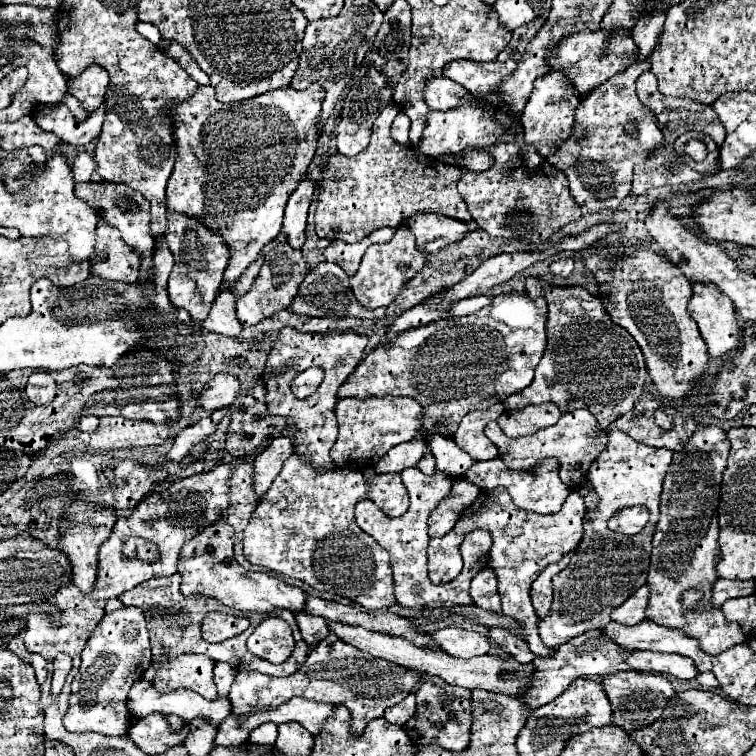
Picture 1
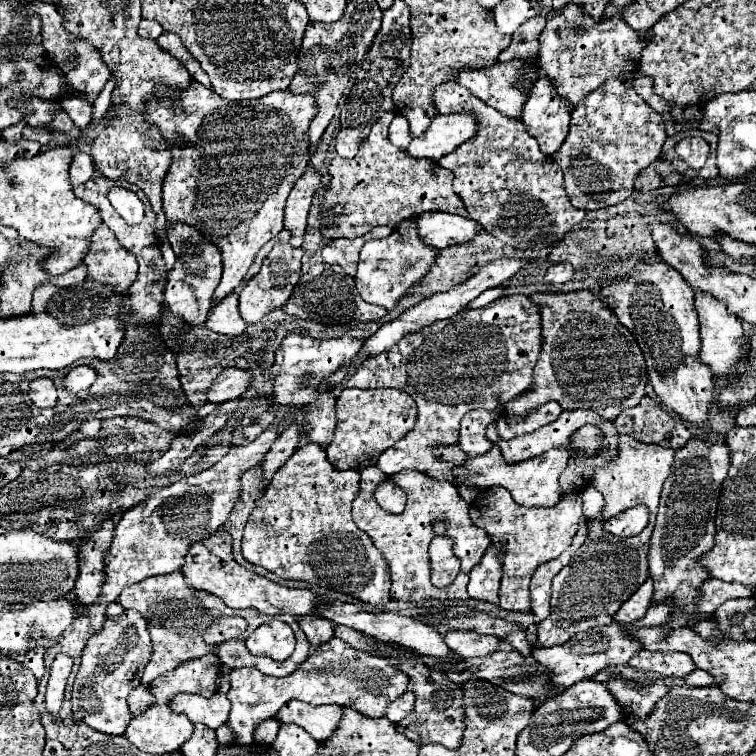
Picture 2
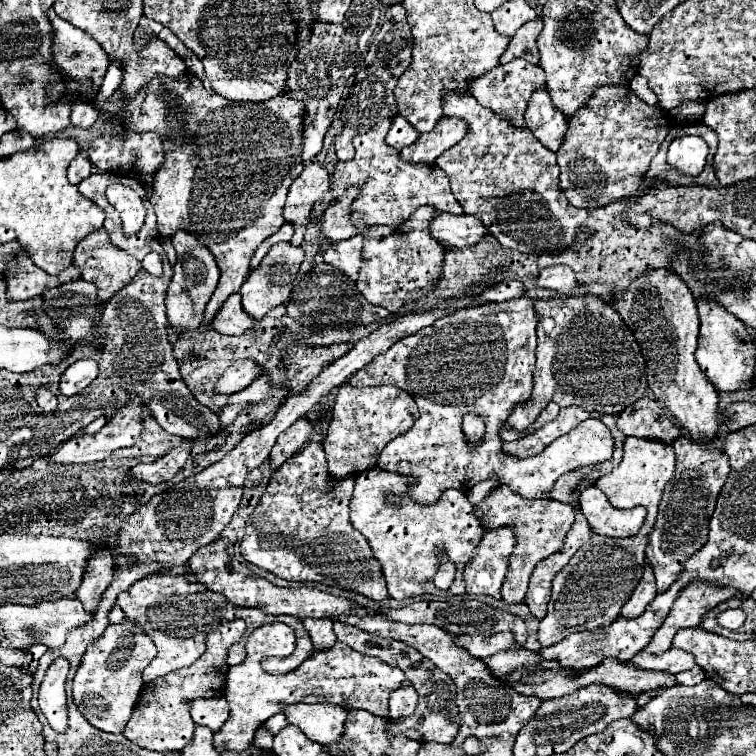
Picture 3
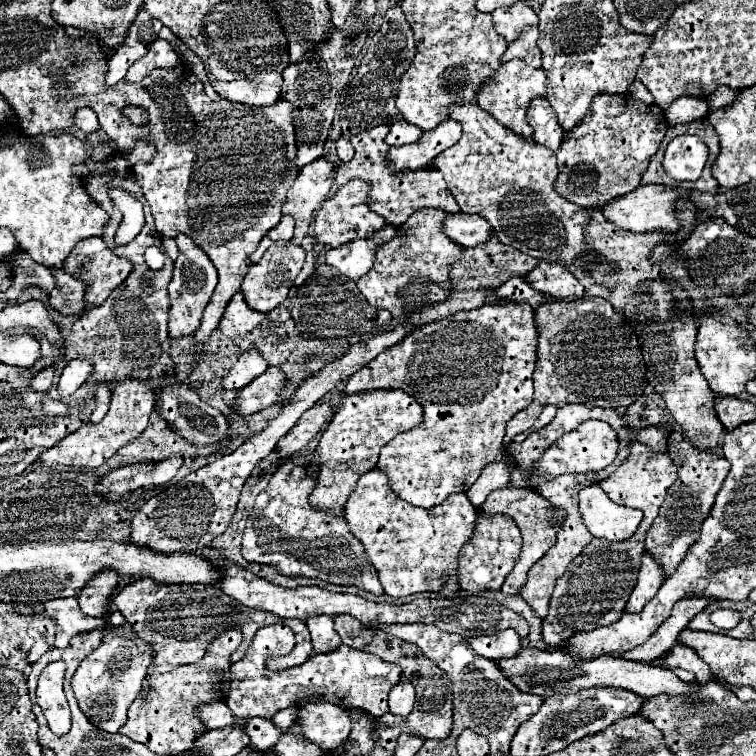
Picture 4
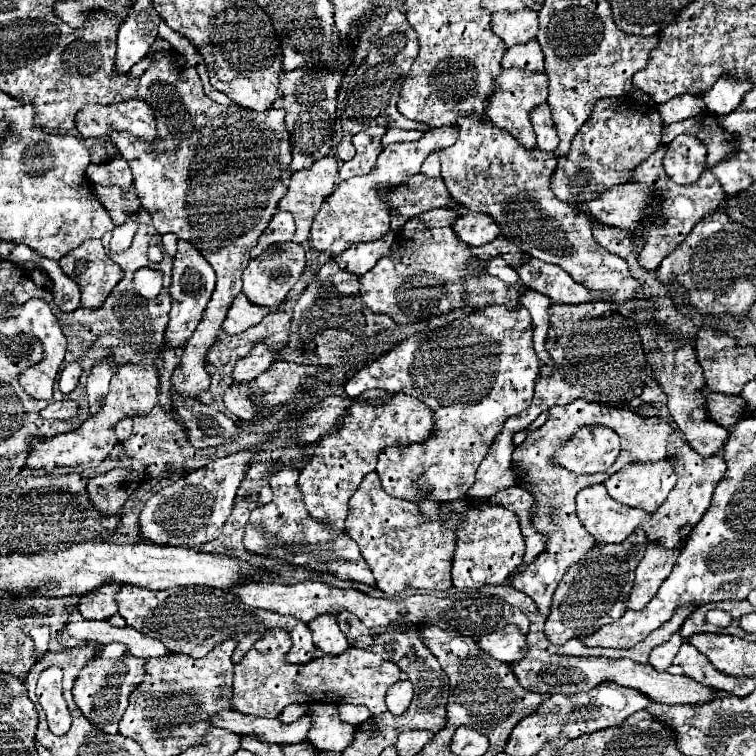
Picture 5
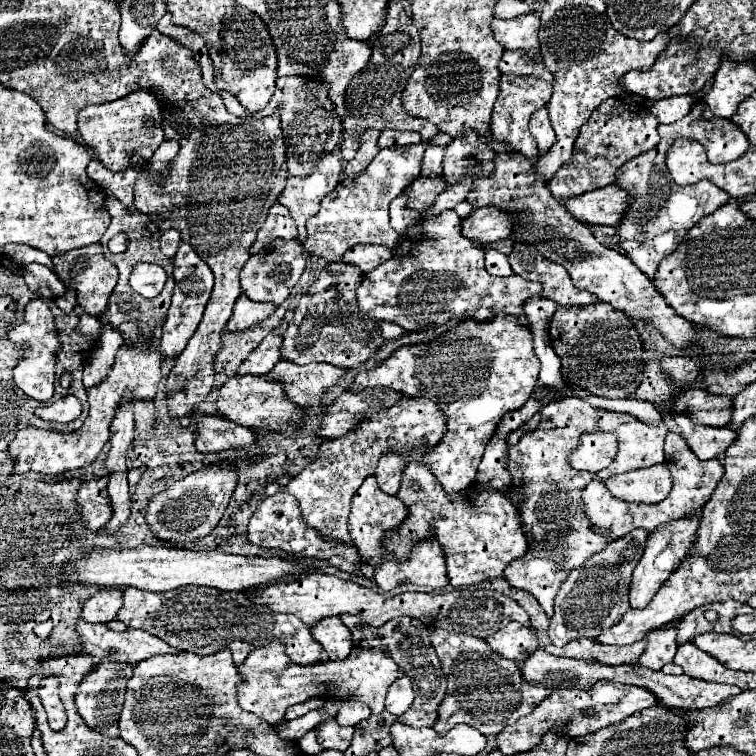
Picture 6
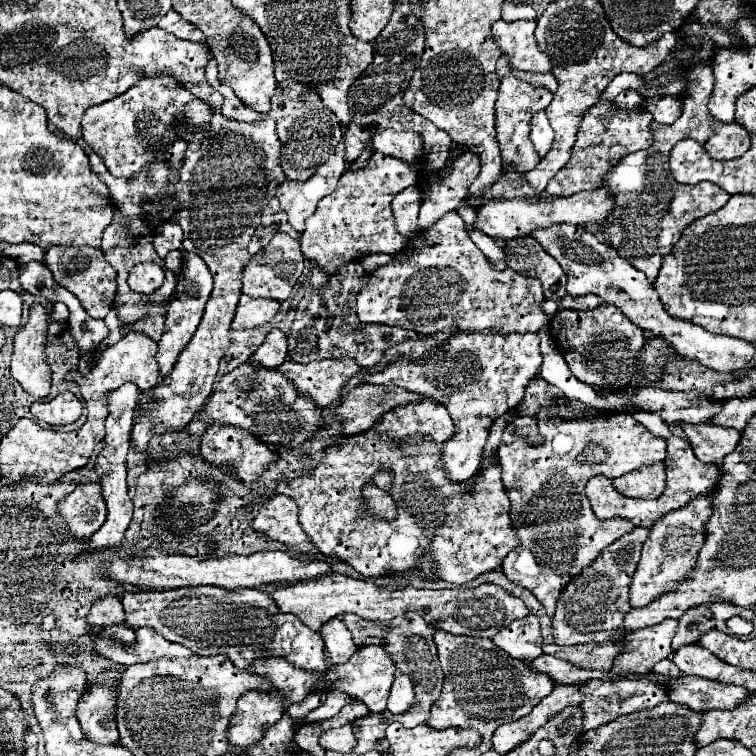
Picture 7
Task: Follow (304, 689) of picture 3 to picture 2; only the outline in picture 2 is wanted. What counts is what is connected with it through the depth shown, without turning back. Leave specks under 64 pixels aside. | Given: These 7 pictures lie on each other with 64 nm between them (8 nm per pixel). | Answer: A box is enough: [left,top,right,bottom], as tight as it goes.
[226,620,410,746]

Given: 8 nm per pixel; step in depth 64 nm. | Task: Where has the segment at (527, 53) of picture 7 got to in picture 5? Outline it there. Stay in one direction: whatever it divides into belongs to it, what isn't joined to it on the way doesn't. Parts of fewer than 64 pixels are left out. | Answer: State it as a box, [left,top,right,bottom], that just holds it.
[492,8,538,46]

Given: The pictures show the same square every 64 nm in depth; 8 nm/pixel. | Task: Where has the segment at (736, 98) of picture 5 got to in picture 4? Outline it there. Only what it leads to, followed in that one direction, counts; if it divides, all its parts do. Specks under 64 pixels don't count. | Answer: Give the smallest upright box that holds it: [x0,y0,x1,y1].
[708,86,738,110]

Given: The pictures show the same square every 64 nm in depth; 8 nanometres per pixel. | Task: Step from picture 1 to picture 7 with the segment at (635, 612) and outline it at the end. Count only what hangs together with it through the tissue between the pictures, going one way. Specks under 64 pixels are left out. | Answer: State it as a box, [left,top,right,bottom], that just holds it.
[630,492,714,608]

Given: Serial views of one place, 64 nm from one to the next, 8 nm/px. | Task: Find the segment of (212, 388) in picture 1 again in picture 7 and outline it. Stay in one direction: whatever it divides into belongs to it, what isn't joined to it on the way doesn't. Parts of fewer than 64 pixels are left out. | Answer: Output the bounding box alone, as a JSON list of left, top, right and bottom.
[248,328,288,368]

